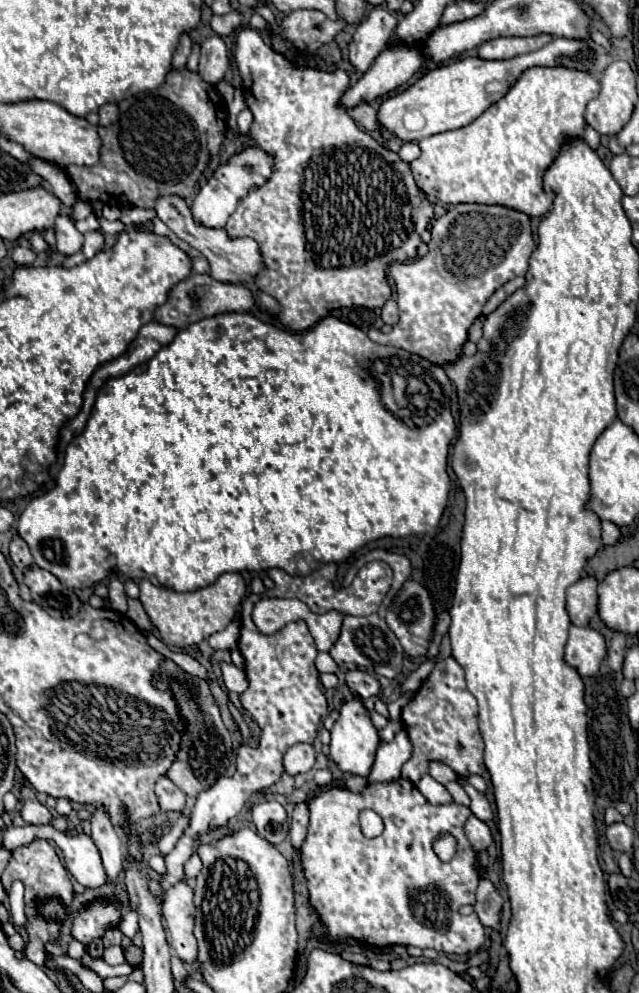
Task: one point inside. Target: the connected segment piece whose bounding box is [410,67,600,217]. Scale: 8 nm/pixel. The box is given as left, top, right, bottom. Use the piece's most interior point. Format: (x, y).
(500, 158)

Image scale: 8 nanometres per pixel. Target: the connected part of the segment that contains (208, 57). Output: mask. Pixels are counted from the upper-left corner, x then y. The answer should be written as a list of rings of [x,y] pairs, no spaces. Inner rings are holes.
[[[218,35],[208,37],[202,43],[202,55],[198,65],[198,73],[202,75],[202,79],[208,83],[218,83],[224,77],[228,65],[230,61],[228,61],[228,49],[224,41]]]

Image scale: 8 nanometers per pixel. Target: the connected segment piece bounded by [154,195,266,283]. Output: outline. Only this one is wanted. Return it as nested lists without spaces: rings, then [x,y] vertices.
[[[162,195],[162,197],[158,197],[154,211],[168,225],[168,229],[172,233],[176,233],[182,241],[186,241],[190,247],[194,247],[196,251],[200,251],[208,259],[210,273],[216,281],[222,281],[222,283],[254,283],[256,275],[266,269],[266,265],[262,265],[262,251],[254,239],[230,237],[226,233],[226,229],[210,229],[206,225],[198,225],[198,221],[194,221],[194,217],[192,217],[188,203],[182,197]]]

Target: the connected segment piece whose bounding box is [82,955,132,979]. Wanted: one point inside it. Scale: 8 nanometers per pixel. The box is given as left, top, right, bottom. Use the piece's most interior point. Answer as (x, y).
(101, 967)

